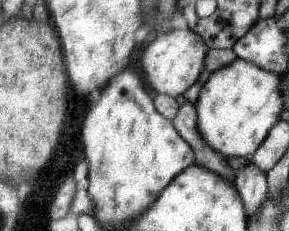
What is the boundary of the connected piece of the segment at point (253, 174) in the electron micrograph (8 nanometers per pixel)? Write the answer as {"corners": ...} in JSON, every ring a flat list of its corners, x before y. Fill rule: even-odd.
{"corners":[[248,161,242,169,234,170,232,179,236,193,244,205,246,213,254,215,258,213,262,199,266,197,266,174,258,171,251,162]]}

